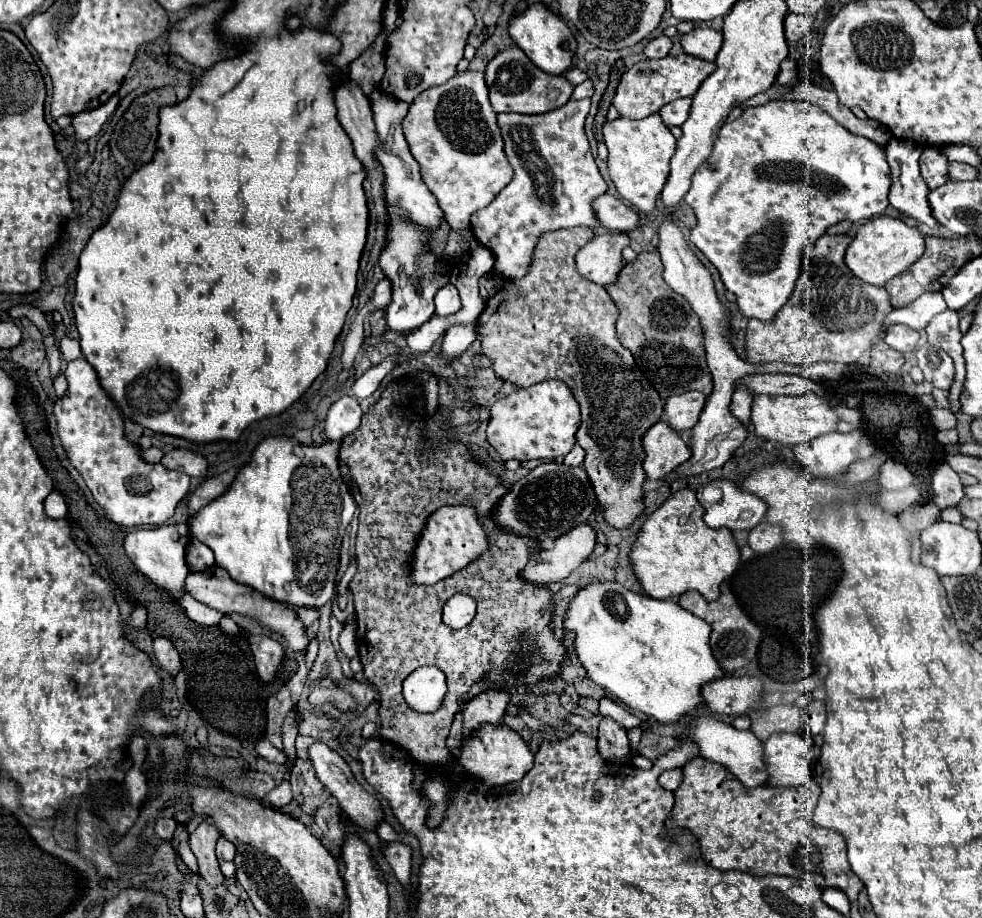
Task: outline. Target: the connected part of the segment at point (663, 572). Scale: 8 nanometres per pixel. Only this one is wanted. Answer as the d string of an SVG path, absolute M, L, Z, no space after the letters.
M679 490L647 516L631 546L629 560L633 576L649 596L675 600L689 590L697 590L711 602L719 596L719 584L737 570L739 548L729 530L709 530L693 490Z

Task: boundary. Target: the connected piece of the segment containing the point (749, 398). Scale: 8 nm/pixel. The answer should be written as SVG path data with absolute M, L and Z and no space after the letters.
M743 386L735 390L733 402L731 402L731 412L733 412L743 424L749 424L751 402L753 402L753 394L751 394L749 390L743 390Z

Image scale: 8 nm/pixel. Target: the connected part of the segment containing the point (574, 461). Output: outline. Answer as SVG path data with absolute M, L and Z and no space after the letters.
M575 444L573 450L565 456L565 464L567 466L581 466L583 460L585 460L585 452L583 452L583 448L579 444Z

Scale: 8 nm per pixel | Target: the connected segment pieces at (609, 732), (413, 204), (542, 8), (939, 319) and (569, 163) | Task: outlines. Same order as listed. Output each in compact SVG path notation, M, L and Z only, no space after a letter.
M603 716L599 724L599 754L607 758L607 762L615 762L631 756L631 744L623 726L619 726L613 718Z
M375 90L371 94L371 110L375 116L377 134L383 142L377 152L377 158L385 170L385 198L389 202L389 218L391 218L391 230L387 236L389 244L379 258L379 264L393 286L391 302L385 308L385 320L389 330L407 334L423 326L435 314L433 296L441 286L449 282L449 266L443 260L429 254L429 248L425 246L427 244L425 230L431 226L435 228L443 218L443 212L437 206L435 196L423 184L419 164L411 156L407 140L403 138L401 120L405 118L409 104L399 102L389 94L383 94L381 90Z
M543 2L527 6L521 14L513 12L509 20L509 36L513 44L519 46L529 56L529 60L543 72L563 74L565 70L571 68L573 56L577 50L577 40L569 30L569 26L557 14L553 14Z
M945 310L937 314L929 326L925 328L927 340L935 348L943 348L955 362L955 380L951 388L947 390L949 396L949 410L953 414L959 412L959 394L961 386L965 382L965 360L963 360L963 350L961 350L961 330L959 330L959 314L955 310Z
M569 100L565 106L557 108L557 110L551 110L551 112L545 112L545 114L535 114L535 116L525 116L525 114L513 114L513 112L503 112L503 114L497 114L497 124L501 128L501 136L503 136L503 142L505 142L505 156L513 168L513 178L511 182L501 190L501 194L487 206L487 208L481 208L477 210L473 216L471 216L471 228L473 228L473 234L475 238L487 246L489 250L493 250L495 254L495 266L493 270L503 276L503 278L521 278L525 272L527 272L527 266L531 262L531 252L535 248L535 240L539 238L539 234L547 232L547 230L561 230L561 228L573 228L573 226L589 226L589 228L601 228L601 222L595 218L595 210L593 210L593 200L599 196L599 194L605 194L607 192L607 184L591 156L591 148L589 148L589 140L585 136L585 130L583 130L583 124L585 124L585 118L589 114L589 104L591 100Z

